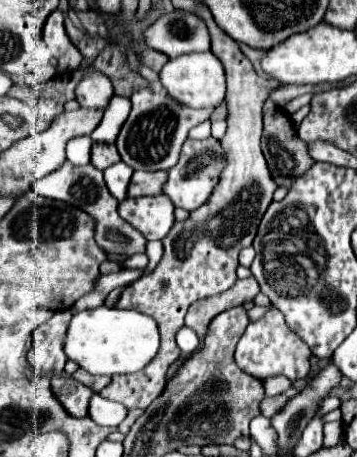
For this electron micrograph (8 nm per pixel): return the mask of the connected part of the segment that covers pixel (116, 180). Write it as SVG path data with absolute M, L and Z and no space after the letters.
M117 162L117 164L109 166L103 174L105 174L105 182L107 182L109 192L119 202L125 200L127 198L127 186L129 186L129 180L131 180L133 170L129 166L125 166L125 162Z

